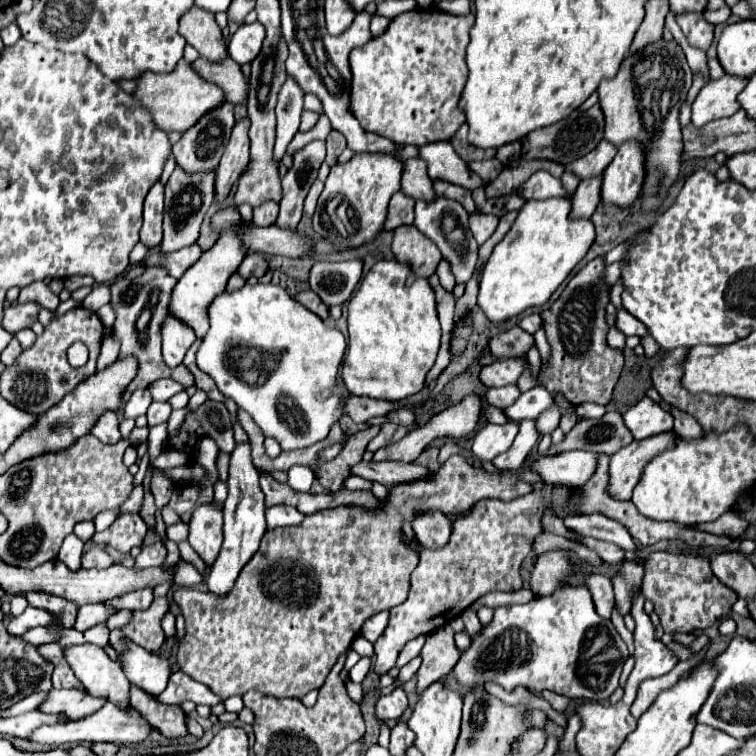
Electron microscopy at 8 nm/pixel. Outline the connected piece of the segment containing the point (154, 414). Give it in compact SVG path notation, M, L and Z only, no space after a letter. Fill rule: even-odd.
M152 402L150 408L148 408L148 412L146 412L146 416L148 416L148 426L152 428L152 426L156 426L156 424L166 422L168 416L170 416L170 412L172 412L172 408L170 408L168 402Z

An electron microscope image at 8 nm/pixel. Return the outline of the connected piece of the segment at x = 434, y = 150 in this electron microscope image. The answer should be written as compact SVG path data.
M450 142L424 144L418 148L418 154L428 164L428 174L432 178L448 180L470 190L484 184L484 180L476 172L472 172L468 164L454 152Z

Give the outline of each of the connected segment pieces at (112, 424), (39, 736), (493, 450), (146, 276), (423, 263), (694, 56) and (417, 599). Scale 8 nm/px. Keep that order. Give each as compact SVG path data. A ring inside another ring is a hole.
M110 410L102 412L100 418L94 422L90 434L94 434L96 438L100 438L104 442L110 442L110 444L114 444L118 438L122 438L120 432L118 432L118 418L116 418L116 414L110 412Z
M106 704L104 708L100 708L96 714L82 718L82 720L72 720L66 724L56 724L56 726L42 726L38 728L30 740L40 742L40 744L80 744L80 742L114 742L118 746L122 744L138 744L142 740L148 738L148 734L152 732L152 726L148 724L148 720L134 708L120 708L118 704Z
M486 424L474 436L472 454L482 462L492 462L498 454L506 452L518 434L518 424Z
M162 266L148 268L140 278L132 278L132 280L118 278L110 284L110 292L112 292L110 306L116 312L112 334L120 342L118 360L122 360L126 356L134 356L138 360L138 372L136 372L134 380L126 386L124 398L130 396L138 388L148 388L154 380L160 380L160 378L172 378L172 380L180 382L182 386L194 384L194 376L184 364L180 364L176 368L168 368L160 354L160 324L164 322L164 316L168 312L170 294L172 294L174 286L176 286L176 278L172 278L166 272L166 268L162 268Z
M414 224L410 226L398 226L394 230L392 240L392 252L396 260L410 262L416 276L430 278L442 258L440 250L428 236L424 236Z
M684 36L682 38L676 38L678 40L678 44L682 46L682 50L684 50L684 54L686 54L686 60L688 60L688 64L690 64L690 70L692 70L692 74L696 76L696 74L704 74L708 80L710 80L710 70L708 70L708 56L706 56L706 52L700 52L698 48L692 48L686 40L684 40Z
M548 484L544 486L542 494L532 492L512 502L488 498L476 502L472 512L460 516L452 524L452 536L444 548L418 550L412 544L412 548L420 554L420 562L411 574L406 602L390 610L390 622L384 634L374 642L374 672L386 674L396 664L398 652L408 640L446 626L480 596L494 590L508 592L522 588L520 564L530 554L532 540L542 532L540 518L544 508L552 508L558 516L564 518L566 506L560 508L552 504Z

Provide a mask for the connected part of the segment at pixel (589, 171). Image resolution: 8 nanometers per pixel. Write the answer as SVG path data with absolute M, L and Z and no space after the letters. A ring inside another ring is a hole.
M602 140L588 156L582 156L580 160L574 160L572 164L568 164L566 170L572 172L574 176L578 176L580 180L602 176L602 172L606 170L606 166L616 156L616 150L618 148L612 148L612 144L608 144L606 140Z

